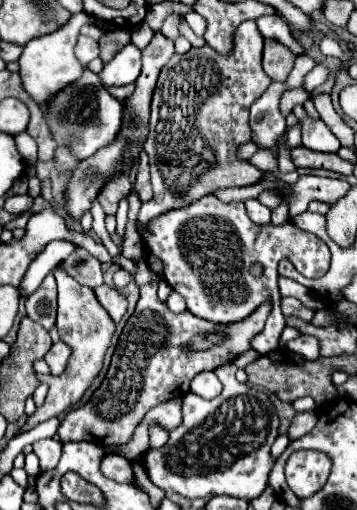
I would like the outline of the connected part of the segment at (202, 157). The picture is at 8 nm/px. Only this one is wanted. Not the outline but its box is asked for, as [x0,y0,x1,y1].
[138,21,272,231]

